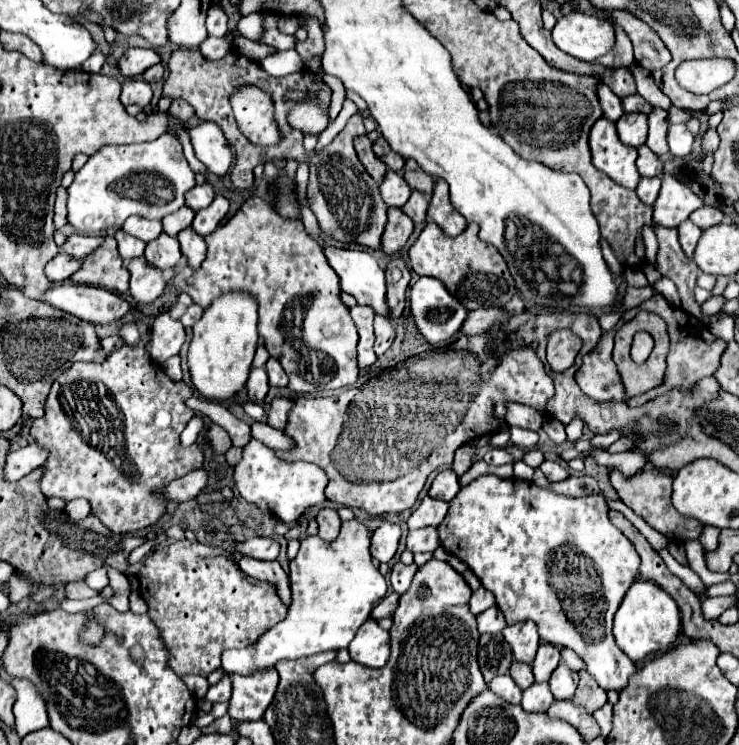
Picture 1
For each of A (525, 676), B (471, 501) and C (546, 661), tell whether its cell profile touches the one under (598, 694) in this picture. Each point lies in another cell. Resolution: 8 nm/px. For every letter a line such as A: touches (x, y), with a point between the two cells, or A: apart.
A: apart
B: touches (595, 680)
C: apart

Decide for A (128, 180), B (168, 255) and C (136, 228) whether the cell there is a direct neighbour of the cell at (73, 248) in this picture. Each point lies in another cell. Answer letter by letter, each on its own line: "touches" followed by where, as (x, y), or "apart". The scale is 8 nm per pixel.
A: touches (88, 234)
B: apart
C: apart

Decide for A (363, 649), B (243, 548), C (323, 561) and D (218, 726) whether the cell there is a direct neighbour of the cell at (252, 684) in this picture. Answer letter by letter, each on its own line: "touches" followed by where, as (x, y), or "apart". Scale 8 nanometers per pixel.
A: apart
B: apart
C: touches (252, 672)
D: touches (230, 720)

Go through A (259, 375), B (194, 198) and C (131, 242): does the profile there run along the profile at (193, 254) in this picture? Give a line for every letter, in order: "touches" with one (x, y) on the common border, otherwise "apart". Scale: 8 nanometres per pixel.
A: apart
B: apart
C: apart

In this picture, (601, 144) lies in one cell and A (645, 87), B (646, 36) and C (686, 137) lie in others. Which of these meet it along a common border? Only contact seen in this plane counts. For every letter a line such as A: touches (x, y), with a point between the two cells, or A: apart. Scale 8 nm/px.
A: apart
B: apart
C: apart

